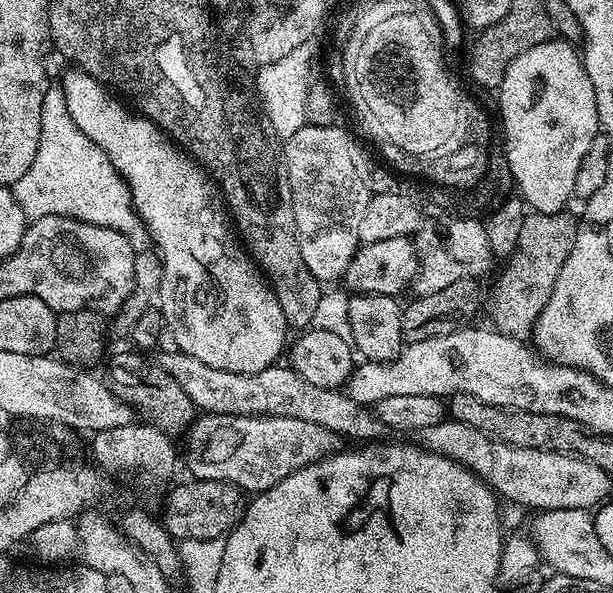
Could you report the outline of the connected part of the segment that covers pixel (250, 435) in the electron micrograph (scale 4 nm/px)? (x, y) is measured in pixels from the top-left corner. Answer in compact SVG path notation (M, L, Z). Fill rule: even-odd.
M206 413L197 416L188 426L184 439L182 461L183 464L184 461L188 464L188 469L192 472L189 474L195 480L230 483L248 495L266 492L270 487L282 483L286 475L294 475L294 471L302 471L302 467L331 457L338 449L337 434L330 432L326 427L318 427L318 423L306 423L306 419L289 417L239 417Z

